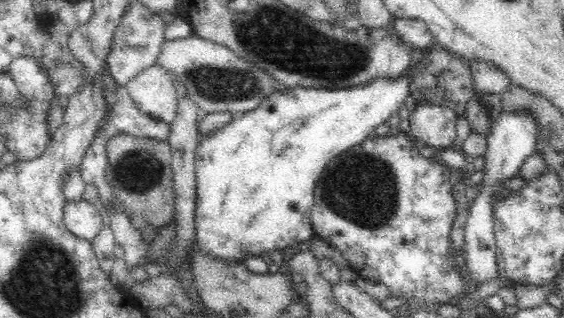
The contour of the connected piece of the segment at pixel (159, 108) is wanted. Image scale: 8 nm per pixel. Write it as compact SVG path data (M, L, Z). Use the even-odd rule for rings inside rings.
M156 63L133 77L126 86L132 101L142 112L170 124L179 111L179 95L172 77Z

